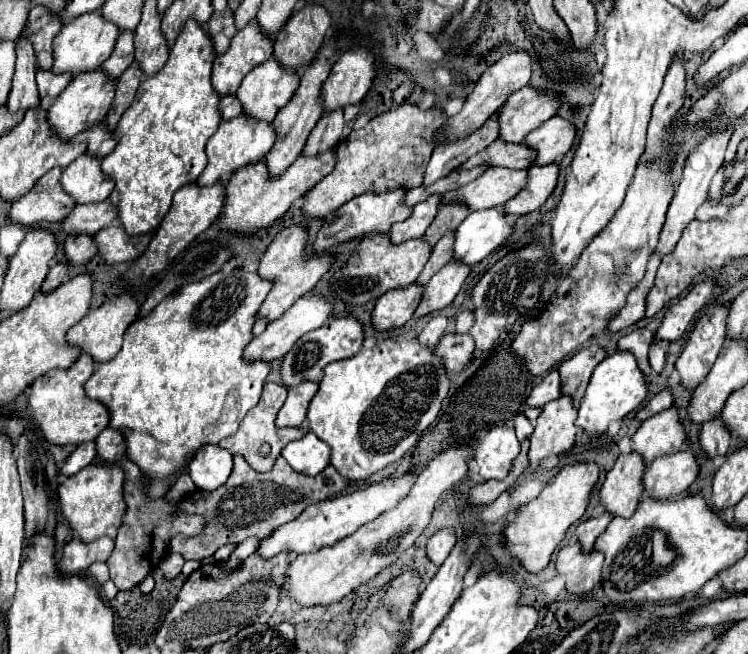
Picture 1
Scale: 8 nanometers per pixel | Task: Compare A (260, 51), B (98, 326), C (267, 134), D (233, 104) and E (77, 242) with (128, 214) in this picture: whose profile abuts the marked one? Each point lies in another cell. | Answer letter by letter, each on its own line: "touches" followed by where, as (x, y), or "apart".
A: touches (211, 77)
B: apart
C: touches (205, 151)
D: touches (220, 108)
E: apart

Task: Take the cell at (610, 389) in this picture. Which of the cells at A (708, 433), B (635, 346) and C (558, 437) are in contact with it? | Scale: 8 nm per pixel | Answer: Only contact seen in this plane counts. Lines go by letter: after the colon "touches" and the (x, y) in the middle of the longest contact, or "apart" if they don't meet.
A: apart
B: touches (635, 360)
C: touches (576, 424)

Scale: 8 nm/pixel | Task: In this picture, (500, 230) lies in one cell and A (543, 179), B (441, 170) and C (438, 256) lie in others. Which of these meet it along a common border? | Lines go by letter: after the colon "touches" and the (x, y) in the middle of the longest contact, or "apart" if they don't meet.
A: touches (505, 213)
B: apart
C: touches (454, 243)

